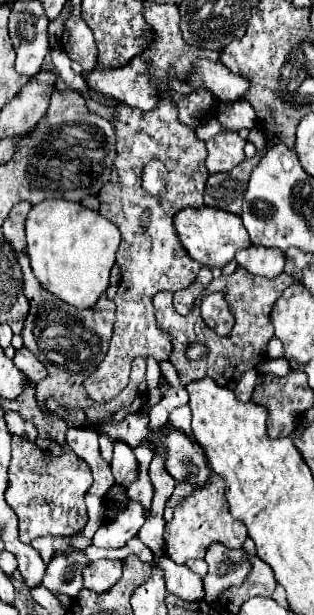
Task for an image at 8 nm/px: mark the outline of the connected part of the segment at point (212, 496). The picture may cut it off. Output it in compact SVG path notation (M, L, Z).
M213 479L209 485L197 489L173 509L173 519L165 525L165 547L167 557L183 565L187 559L203 559L205 549L211 543L223 543L227 549L241 549L247 539L243 523L237 523L229 513L229 503L225 499L225 481Z

